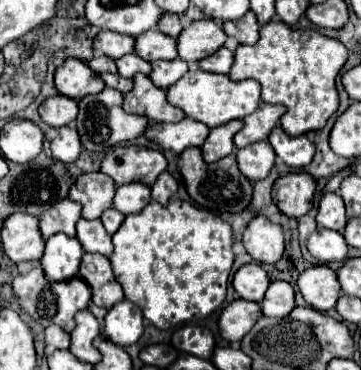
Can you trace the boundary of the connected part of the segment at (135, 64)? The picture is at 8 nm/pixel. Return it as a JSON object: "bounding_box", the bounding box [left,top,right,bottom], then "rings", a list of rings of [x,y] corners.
{"bounding_box":[117,52,151,78],"rings":[[[135,52],[119,58],[119,60],[117,60],[117,68],[119,68],[119,74],[125,76],[125,78],[133,78],[133,76],[139,74],[139,72],[151,74],[151,64],[145,62],[145,60],[143,60],[141,56],[137,56]]]}

